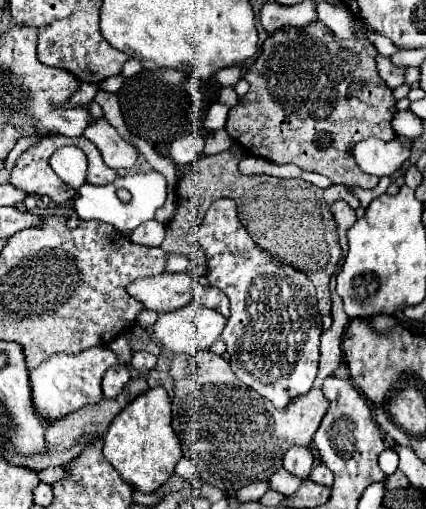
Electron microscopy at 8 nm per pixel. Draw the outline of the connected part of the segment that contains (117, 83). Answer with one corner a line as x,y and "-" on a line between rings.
119,74
116,76
112,76
101,83
99,83
99,89
102,91
117,93
124,83
124,77

